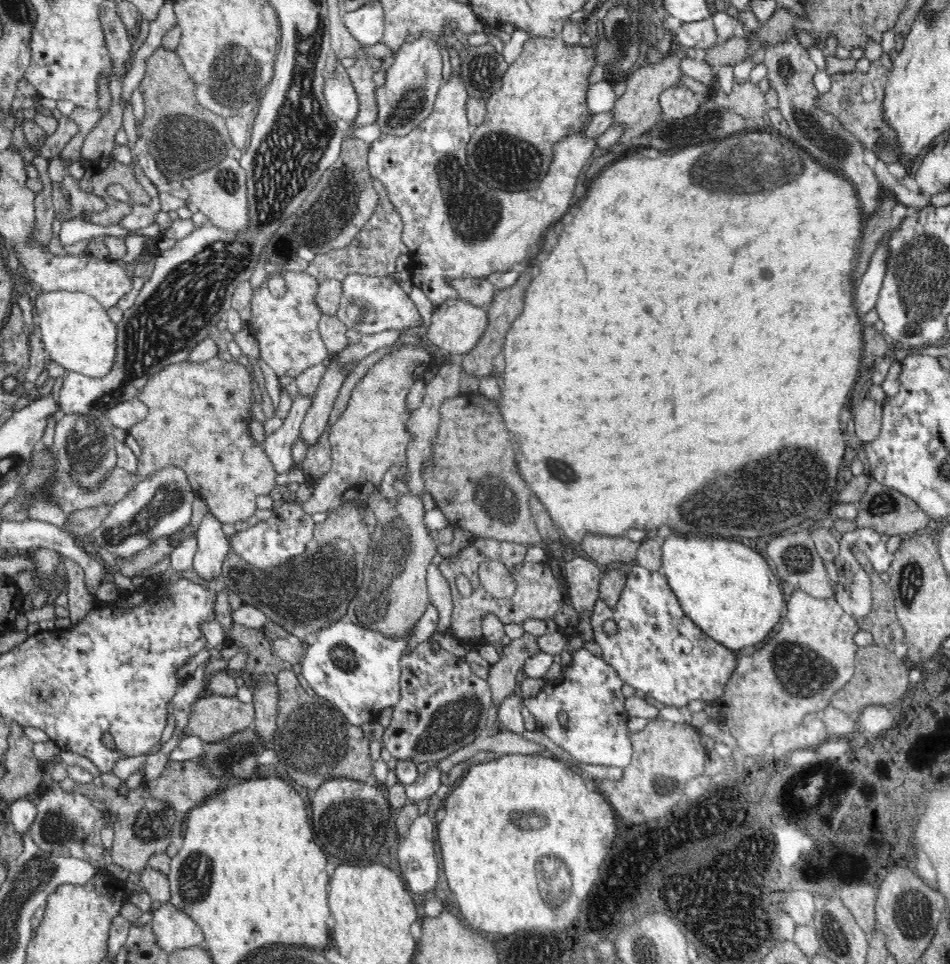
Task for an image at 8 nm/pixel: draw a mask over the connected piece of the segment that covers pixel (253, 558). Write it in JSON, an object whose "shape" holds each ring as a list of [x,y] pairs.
{"shape":[[[295,500],[278,503],[274,508],[274,514],[271,521],[258,521],[257,525],[226,536],[231,552],[262,571],[282,567],[295,556],[300,556],[314,534],[315,523],[312,521],[312,515],[304,512]]]}

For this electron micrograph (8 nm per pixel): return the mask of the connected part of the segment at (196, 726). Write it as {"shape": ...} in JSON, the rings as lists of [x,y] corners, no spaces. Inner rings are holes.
{"shape":[[[211,694],[196,698],[185,731],[199,736],[203,743],[219,743],[246,727],[252,727],[254,720],[252,703],[244,703],[237,696]]]}

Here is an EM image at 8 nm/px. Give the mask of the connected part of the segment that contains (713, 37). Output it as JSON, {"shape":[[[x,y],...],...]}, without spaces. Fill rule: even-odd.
{"shape":[[[707,19],[682,23],[674,36],[678,44],[689,48],[712,48],[718,42],[715,24]]]}

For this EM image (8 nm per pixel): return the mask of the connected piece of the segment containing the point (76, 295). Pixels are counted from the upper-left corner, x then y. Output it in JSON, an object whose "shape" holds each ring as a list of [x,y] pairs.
{"shape":[[[58,289],[42,291],[30,305],[40,327],[40,338],[48,356],[64,369],[90,377],[104,377],[116,358],[116,325],[106,309],[84,292]]]}

